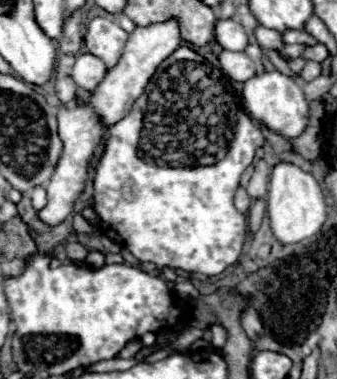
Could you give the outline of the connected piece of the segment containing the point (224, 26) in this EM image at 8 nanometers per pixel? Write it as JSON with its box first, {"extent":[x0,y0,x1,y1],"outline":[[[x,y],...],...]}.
{"extent":[215,18,247,50],"outline":[[[235,18],[219,20],[215,24],[215,40],[225,50],[245,50],[245,46],[247,46],[247,34]]]}

